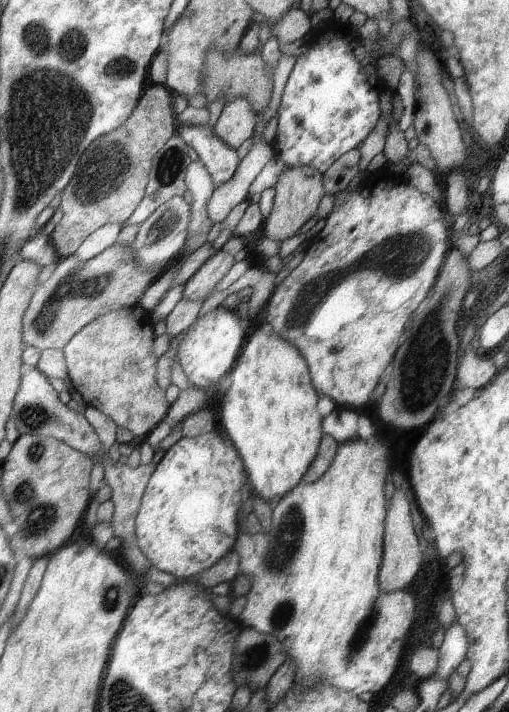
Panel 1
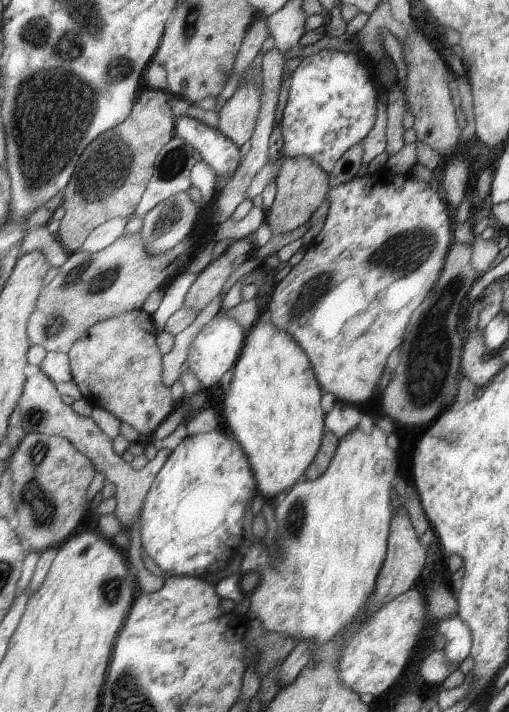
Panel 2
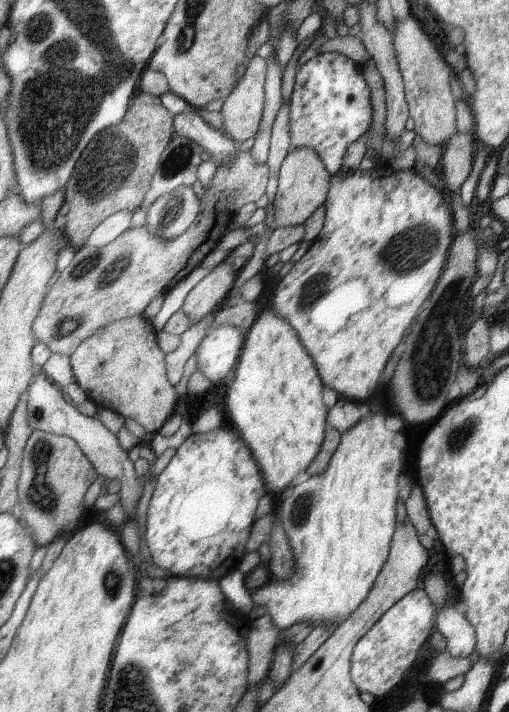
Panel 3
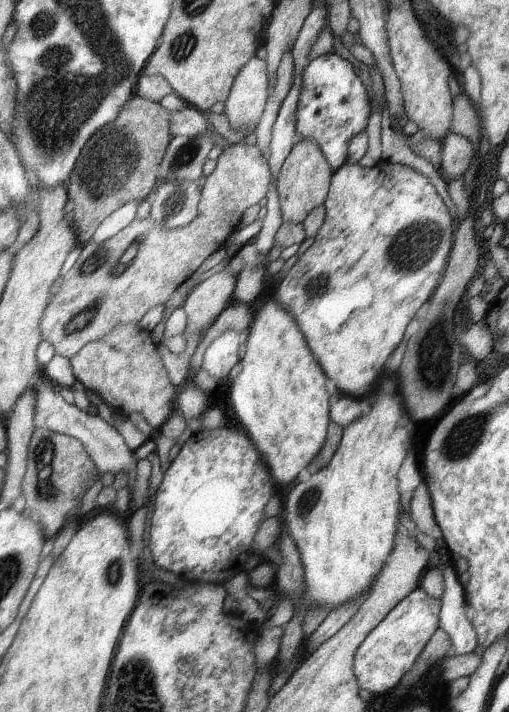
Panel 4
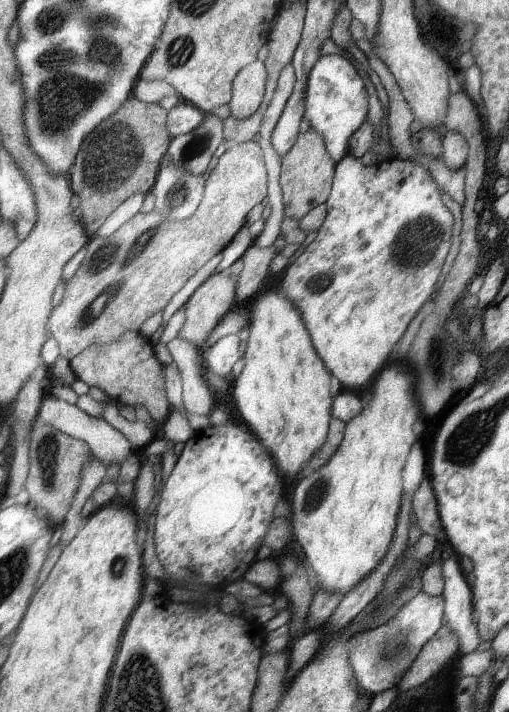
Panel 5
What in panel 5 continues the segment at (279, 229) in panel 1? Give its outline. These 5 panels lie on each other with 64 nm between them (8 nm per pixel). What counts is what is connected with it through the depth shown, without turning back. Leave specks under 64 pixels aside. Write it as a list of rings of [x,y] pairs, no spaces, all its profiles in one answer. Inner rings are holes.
[[[302,127],[297,135],[295,144],[283,154],[280,160],[279,186],[284,218],[293,218],[298,221],[305,216],[313,204],[321,204],[328,199],[329,186],[333,176],[333,160],[329,156],[324,137],[313,128]]]

